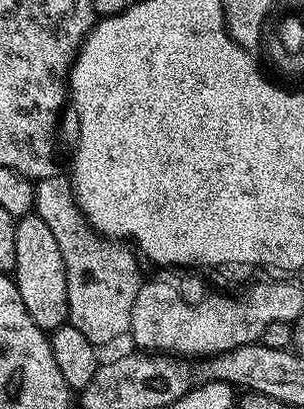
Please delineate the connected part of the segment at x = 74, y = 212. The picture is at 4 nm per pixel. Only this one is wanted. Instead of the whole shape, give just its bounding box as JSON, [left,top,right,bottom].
[34,174,140,345]

